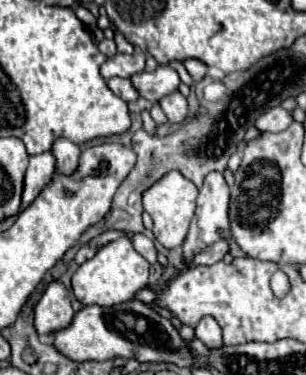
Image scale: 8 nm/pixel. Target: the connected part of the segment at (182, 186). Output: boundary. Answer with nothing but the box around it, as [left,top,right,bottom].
[143,170,197,248]

